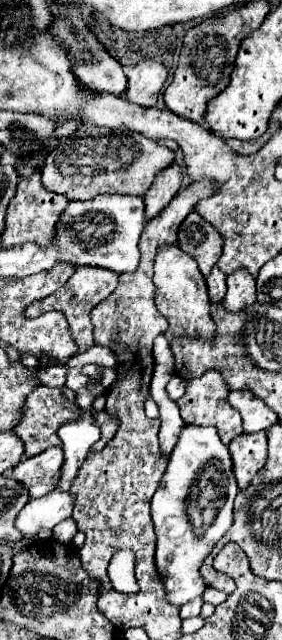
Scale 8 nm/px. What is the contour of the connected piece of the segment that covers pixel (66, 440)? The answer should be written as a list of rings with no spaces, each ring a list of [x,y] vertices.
[[[89,386],[77,390],[75,404],[81,410],[81,414],[79,418],[69,420],[65,426],[57,430],[57,436],[61,438],[63,450],[65,450],[65,464],[63,464],[61,482],[57,490],[71,488],[71,482],[77,476],[77,470],[81,468],[81,462],[85,462],[91,446],[101,438],[101,428],[95,424],[93,400],[95,400],[95,394]]]

